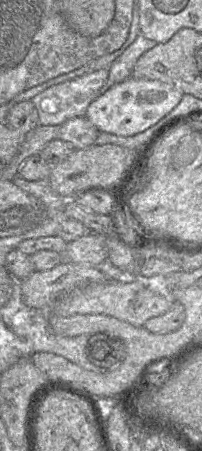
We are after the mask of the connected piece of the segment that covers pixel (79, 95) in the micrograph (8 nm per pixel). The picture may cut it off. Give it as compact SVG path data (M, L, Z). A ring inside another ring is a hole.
M108 68L51 86L31 102L38 112L41 126L60 126L65 121L83 117L89 104L100 94L108 78Z

